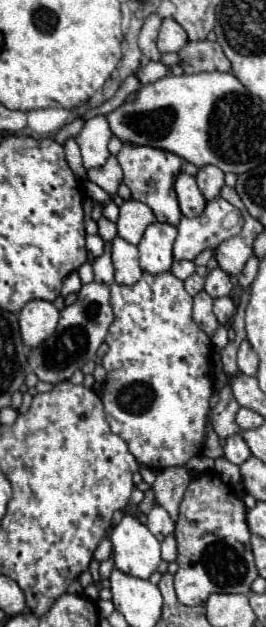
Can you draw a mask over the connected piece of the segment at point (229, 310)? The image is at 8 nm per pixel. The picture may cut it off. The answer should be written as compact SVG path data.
M228 296L214 300L214 314L220 324L228 324L234 316L234 310L236 310L236 306L234 306L232 298L228 298Z

